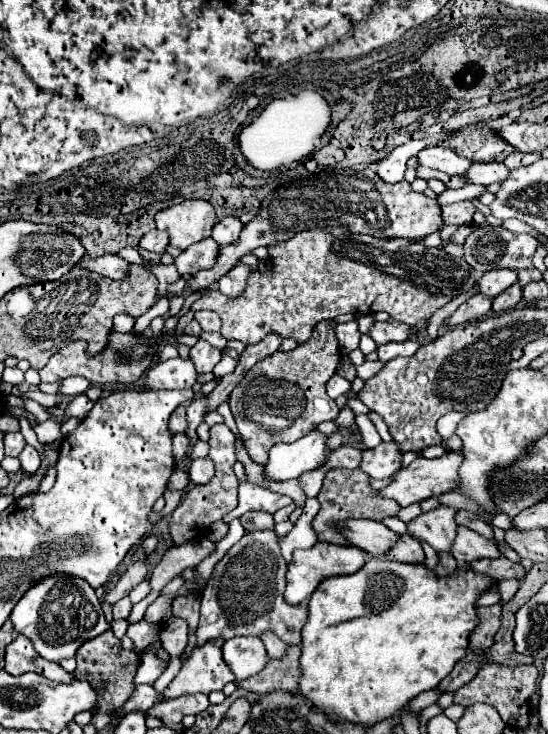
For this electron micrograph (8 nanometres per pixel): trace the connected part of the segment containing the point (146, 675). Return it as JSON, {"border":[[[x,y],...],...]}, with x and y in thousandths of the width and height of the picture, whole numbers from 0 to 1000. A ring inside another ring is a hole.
{"border":[[[279,876],[279,879],[272,879],[268,892],[257,895],[257,906],[254,906],[250,920],[243,922],[243,933],[257,933],[257,931],[276,933],[276,931],[301,914],[301,909],[283,898],[283,887],[286,887],[290,881],[294,881],[294,876]]]}

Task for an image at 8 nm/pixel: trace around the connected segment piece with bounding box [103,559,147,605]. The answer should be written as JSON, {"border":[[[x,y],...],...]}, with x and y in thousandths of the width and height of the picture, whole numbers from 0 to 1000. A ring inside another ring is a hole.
{"border":[[[261,762],[261,764],[243,767],[243,770],[224,781],[224,786],[214,792],[214,797],[210,797],[188,816],[206,824],[206,822],[214,822],[217,816],[232,813],[235,805],[239,805],[243,800],[250,800],[250,797],[254,797],[257,792],[265,792],[265,789],[268,789],[268,764]]]}

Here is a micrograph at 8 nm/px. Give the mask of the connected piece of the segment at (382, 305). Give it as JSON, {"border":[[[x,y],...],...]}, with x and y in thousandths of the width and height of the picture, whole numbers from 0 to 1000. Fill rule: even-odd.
{"border":[[[575,309],[538,317],[531,326],[498,331],[491,339],[491,372],[469,372],[451,380],[451,391],[432,405],[407,402],[396,391],[381,391],[352,413],[352,424],[389,421],[403,429],[407,446],[403,456],[422,465],[432,462],[447,470],[473,467],[491,454],[505,454],[513,462],[538,462],[542,470],[557,467],[571,446],[582,437],[608,435],[620,428],[682,428],[706,424],[717,435],[743,443],[757,443],[772,435],[783,435],[801,418],[819,413],[830,402],[859,396],[867,388],[867,369],[834,350],[816,347],[808,339],[783,339],[768,328],[739,326],[684,326],[673,320],[641,317],[633,309]]]}

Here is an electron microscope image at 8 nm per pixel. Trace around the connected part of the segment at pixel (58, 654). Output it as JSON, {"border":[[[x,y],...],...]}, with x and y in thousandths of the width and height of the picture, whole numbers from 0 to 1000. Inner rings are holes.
{"border":[[[100,781],[68,792],[27,824],[20,835],[20,846],[31,862],[53,868],[68,890],[89,901],[111,901],[119,895],[133,895],[155,873],[192,862],[203,849],[192,843],[184,832],[184,822],[170,805],[170,800],[144,786]]]}

